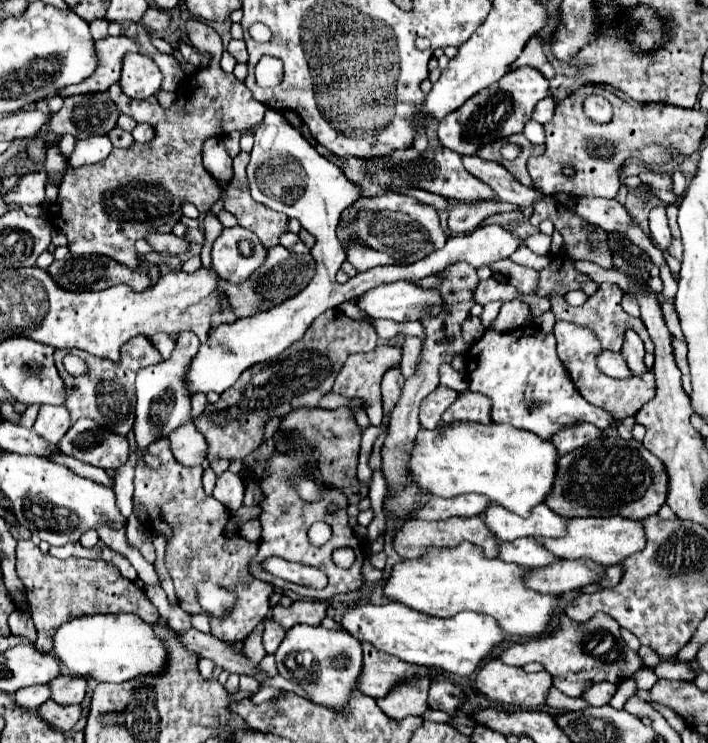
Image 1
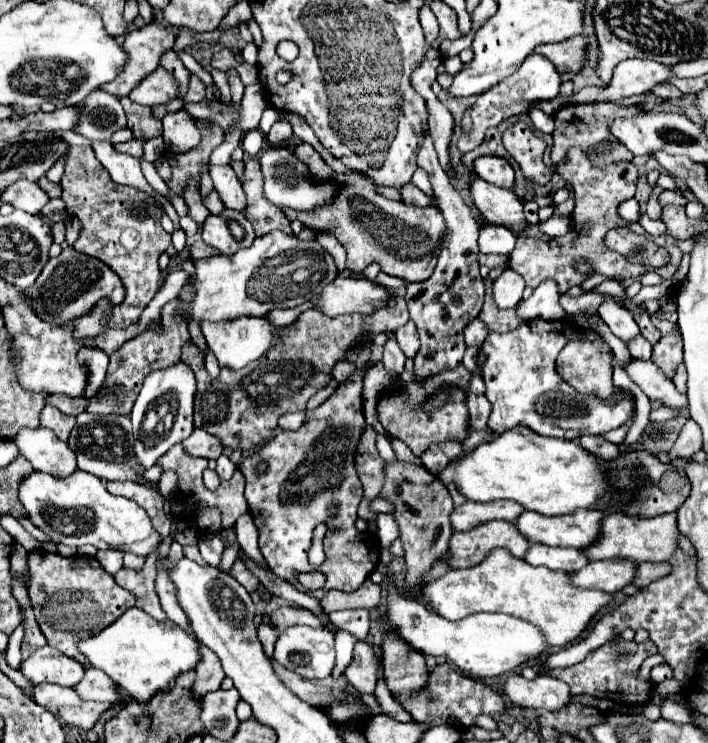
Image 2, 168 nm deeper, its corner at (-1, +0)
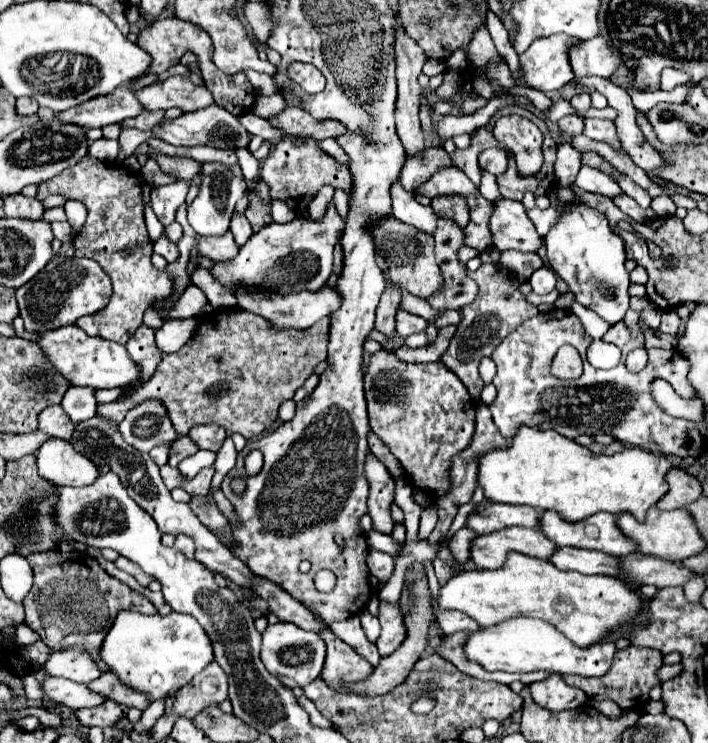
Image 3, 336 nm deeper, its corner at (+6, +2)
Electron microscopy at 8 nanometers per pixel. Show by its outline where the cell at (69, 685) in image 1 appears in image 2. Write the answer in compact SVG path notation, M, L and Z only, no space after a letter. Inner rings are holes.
M90 667L84 675L84 679L74 687L76 693L80 695L80 699L84 701L108 701L114 705L124 705L128 703L128 693L120 693L116 683L104 675L104 671Z

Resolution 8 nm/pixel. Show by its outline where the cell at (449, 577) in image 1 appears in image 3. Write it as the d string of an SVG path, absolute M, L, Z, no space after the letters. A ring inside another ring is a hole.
M509 553L507 561L499 569L473 569L453 575L445 585L441 585L437 595L439 609L443 611L461 611L477 621L477 625L495 625L497 621L505 621L509 617L535 617L551 623L559 629L571 643L577 647L589 647L603 639L609 631L627 625L641 607L641 597L621 585L615 577L609 575L583 575L577 571L561 571L553 563L537 557L525 557L521 553Z

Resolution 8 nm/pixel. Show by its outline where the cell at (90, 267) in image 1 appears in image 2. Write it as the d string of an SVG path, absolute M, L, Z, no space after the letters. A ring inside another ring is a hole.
M66 247L58 257L50 259L40 273L40 279L24 291L24 297L32 303L32 311L50 325L68 325L72 319L86 315L100 299L108 299L112 305L118 305L124 299L124 287L118 275L98 259L78 253L72 247Z

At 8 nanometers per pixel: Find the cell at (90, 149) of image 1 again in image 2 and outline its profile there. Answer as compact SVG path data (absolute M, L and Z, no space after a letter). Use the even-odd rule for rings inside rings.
M130 139L128 143L118 143L114 145L114 149L122 153L130 153L132 157L140 159L144 155L144 139Z

